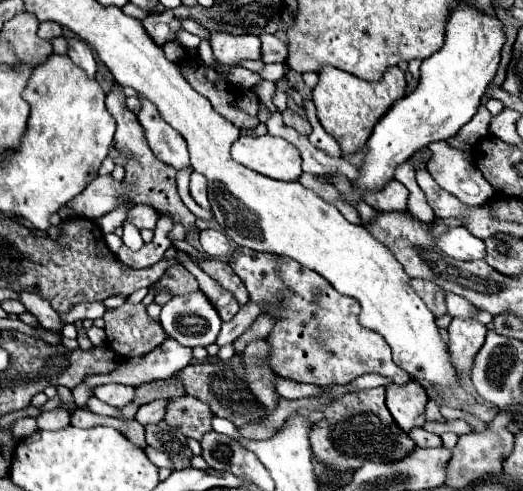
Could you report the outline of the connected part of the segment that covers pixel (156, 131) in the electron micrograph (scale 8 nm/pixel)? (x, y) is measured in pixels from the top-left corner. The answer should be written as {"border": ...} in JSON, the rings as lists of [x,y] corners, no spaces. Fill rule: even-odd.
{"border":[[[139,94],[139,100],[141,100],[141,112],[137,118],[147,134],[147,142],[149,142],[149,148],[153,150],[153,154],[161,162],[175,166],[177,172],[183,168],[191,168],[189,150],[187,150],[187,144],[181,138],[181,134],[161,118],[159,110],[155,106],[151,106],[151,102],[145,96]]]}

